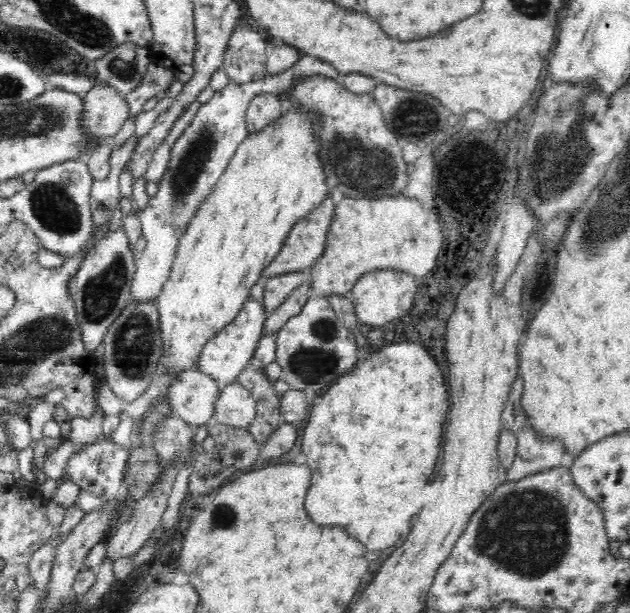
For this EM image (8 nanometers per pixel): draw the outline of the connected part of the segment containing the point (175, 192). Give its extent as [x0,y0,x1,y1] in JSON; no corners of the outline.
[131,56,340,300]

